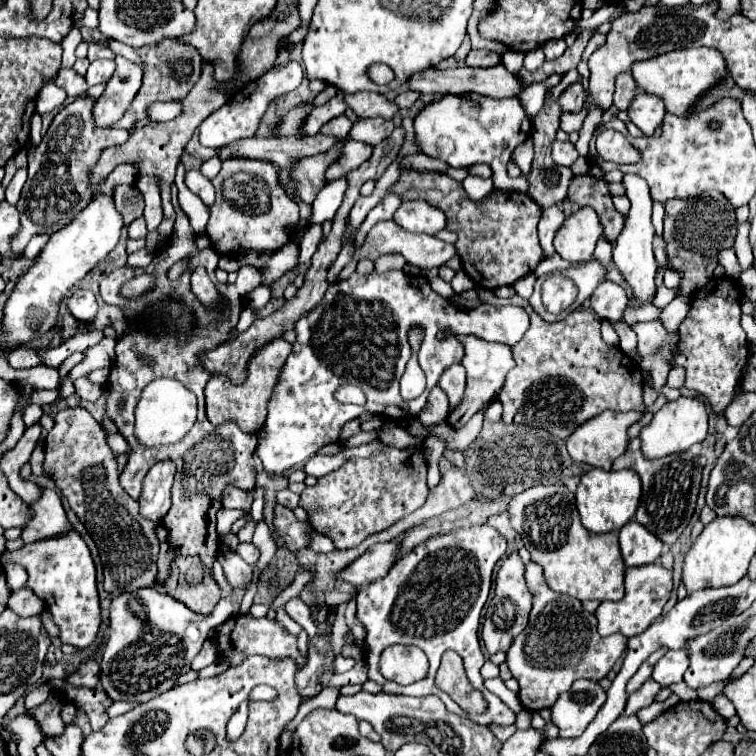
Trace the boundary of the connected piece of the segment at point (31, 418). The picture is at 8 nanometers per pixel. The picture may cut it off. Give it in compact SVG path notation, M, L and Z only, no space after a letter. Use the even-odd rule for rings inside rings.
M29 404L29 406L25 408L23 420L25 420L25 424L27 424L27 426L33 426L33 424L37 424L37 422L39 422L39 418L41 418L41 416L43 416L41 406L37 406L37 404Z

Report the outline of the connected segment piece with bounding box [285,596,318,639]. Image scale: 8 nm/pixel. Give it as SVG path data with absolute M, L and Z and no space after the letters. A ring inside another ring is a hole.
M297 596L290 599L285 610L307 632L309 639L317 633L317 625L312 621L310 608Z

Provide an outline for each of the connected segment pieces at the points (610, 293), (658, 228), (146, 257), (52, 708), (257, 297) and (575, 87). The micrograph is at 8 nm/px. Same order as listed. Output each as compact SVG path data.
M601 282L591 296L591 308L599 318L621 320L625 306L627 306L627 294L621 286L613 282Z
M659 202L653 204L653 226L655 226L655 234L661 236L663 234L663 204Z
M143 248L143 250L135 252L135 254L129 254L127 266L141 266L141 268L145 268L151 260L153 260L153 252L149 252L147 248Z
M53 692L47 698L45 704L41 704L35 710L31 710L31 714L39 720L45 736L59 736L63 732L61 730L61 728L65 728L65 724L61 720L61 708L63 708L63 704L65 704L65 700L59 694Z
M264 285L255 288L247 294L248 307L259 309L264 307L271 299L270 289Z
M571 84L559 98L563 112L579 112L585 104L585 88L583 84Z

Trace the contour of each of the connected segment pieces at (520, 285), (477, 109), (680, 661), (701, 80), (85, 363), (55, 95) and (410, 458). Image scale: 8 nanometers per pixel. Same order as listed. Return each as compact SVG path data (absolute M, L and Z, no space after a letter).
M529 274L529 276L525 276L523 280L517 280L517 284L513 284L513 288L517 290L517 294L519 294L519 296L529 298L529 296L531 296L531 292L533 292L533 284L535 284L535 276L533 276L533 274Z
M449 94L443 96L441 100L427 104L415 118L415 140L419 144L421 154L431 156L431 158L439 158L443 162L447 162L453 168L469 168L473 164L489 164L493 170L493 184L499 190L505 192L527 192L527 178L521 175L518 178L511 178L507 174L507 162L511 160L513 150L525 142L531 134L531 122L523 110L523 106L519 104L519 98L501 98L501 100L493 100L487 96L479 96L479 94Z
M669 650L653 668L651 678L661 686L683 682L683 674L689 668L689 656L685 650Z
M689 48L679 52L667 52L653 60L633 64L633 78L647 94L663 98L667 112L675 116L687 116L707 90L727 78L727 66L721 52L713 48Z
M101 338L99 344L83 350L83 360L67 374L71 380L87 376L91 370L95 368L103 368L103 366L111 366L111 360L115 356L115 342L113 338Z
M49 82L49 84L41 90L41 94L39 94L39 98L37 98L37 112L39 112L39 114L49 112L49 110L61 106L61 104L65 102L65 98L67 98L67 92L65 92L63 88L55 86L53 82Z
M387 448L369 460L353 458L341 470L319 478L315 486L303 490L299 504L307 510L313 530L333 538L337 548L355 548L369 534L389 528L423 506L427 494L427 460L423 450Z

